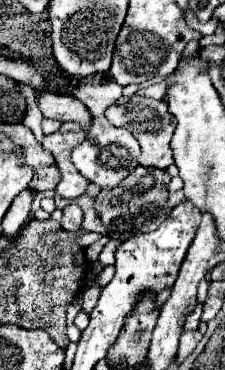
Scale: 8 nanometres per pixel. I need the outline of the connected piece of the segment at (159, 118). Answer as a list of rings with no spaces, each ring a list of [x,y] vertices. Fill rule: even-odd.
[[[139,97],[137,103],[129,103],[127,107],[109,107],[105,111],[105,117],[115,125],[131,131],[135,139],[141,145],[141,155],[139,163],[143,167],[157,167],[157,169],[167,169],[169,165],[175,163],[173,159],[173,149],[171,149],[171,137],[175,131],[175,117],[167,113],[167,103],[165,101],[155,101],[155,99],[145,99]]]

